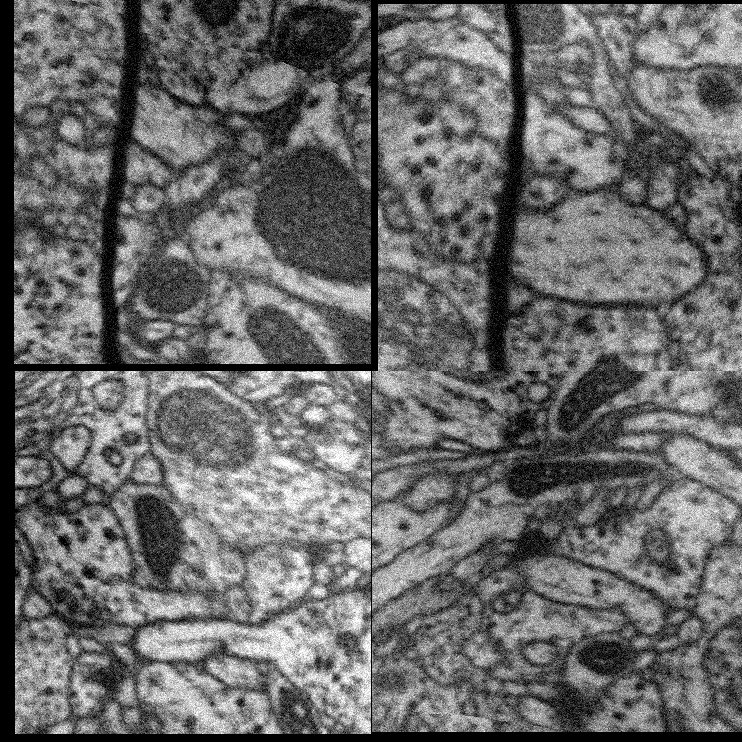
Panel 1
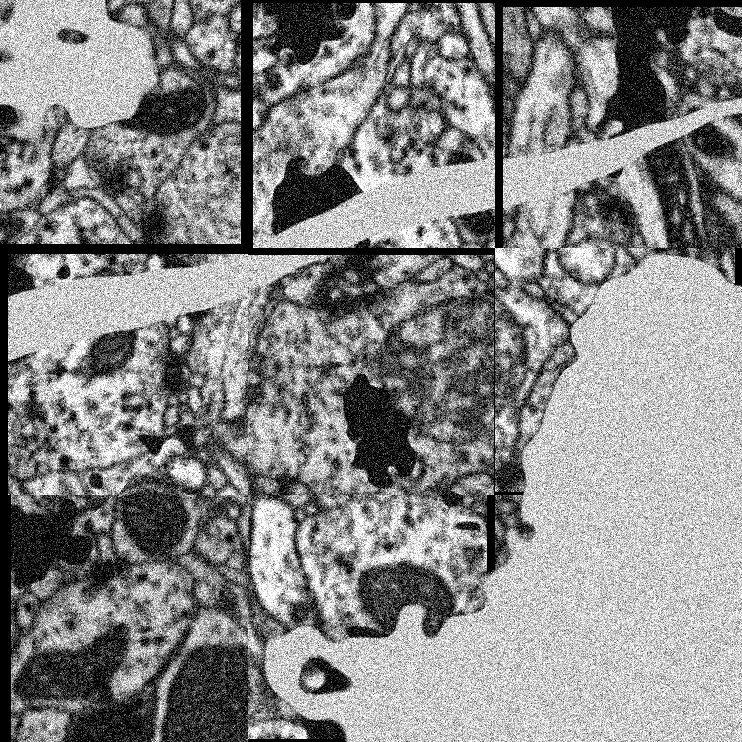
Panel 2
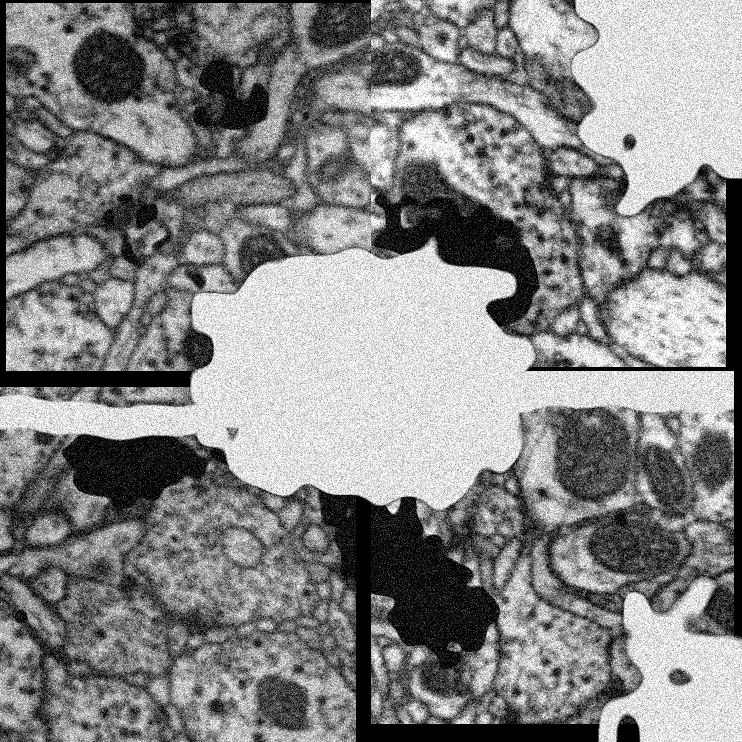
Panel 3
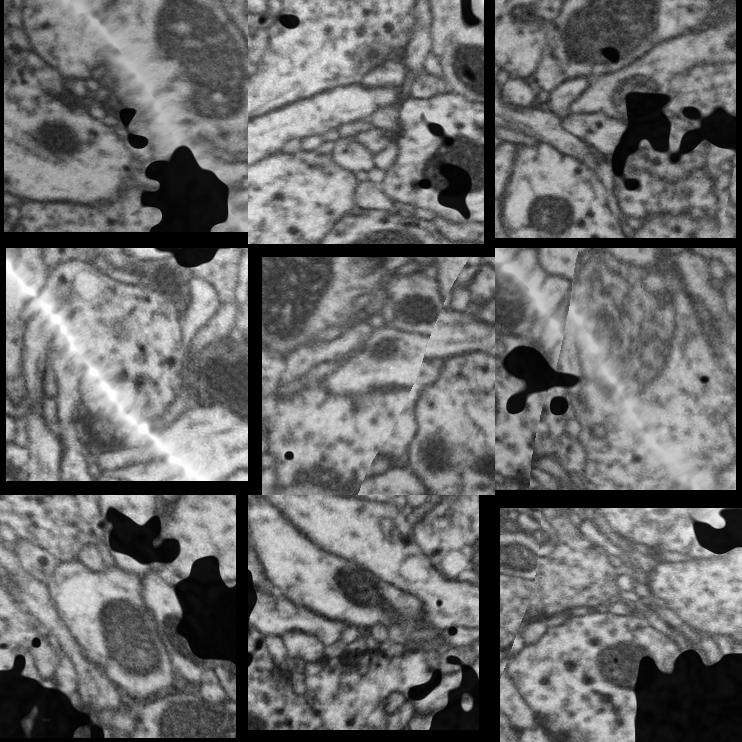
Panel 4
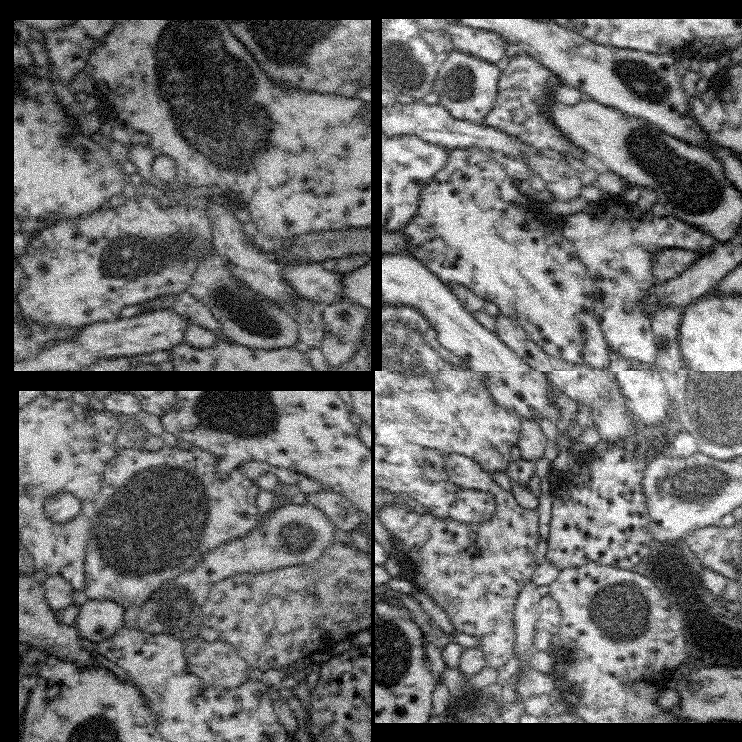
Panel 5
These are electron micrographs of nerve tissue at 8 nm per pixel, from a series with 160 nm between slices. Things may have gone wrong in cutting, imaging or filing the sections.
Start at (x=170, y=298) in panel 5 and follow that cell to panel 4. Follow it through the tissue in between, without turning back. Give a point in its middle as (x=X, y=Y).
(x=392, y=73)

